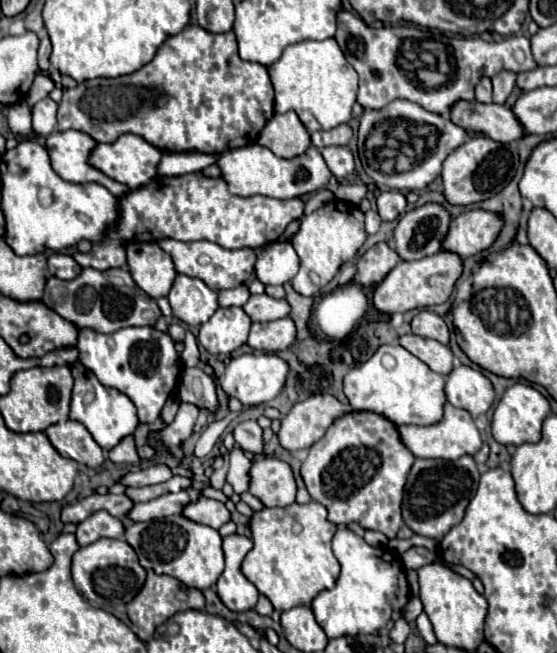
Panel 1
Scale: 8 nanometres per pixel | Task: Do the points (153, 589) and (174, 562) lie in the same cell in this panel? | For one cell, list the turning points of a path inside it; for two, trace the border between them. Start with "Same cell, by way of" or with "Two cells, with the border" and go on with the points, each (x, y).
Two cells, with the border (146, 570), (152, 569), (155, 573), (176, 577), (183, 585), (200, 589), (203, 592)

